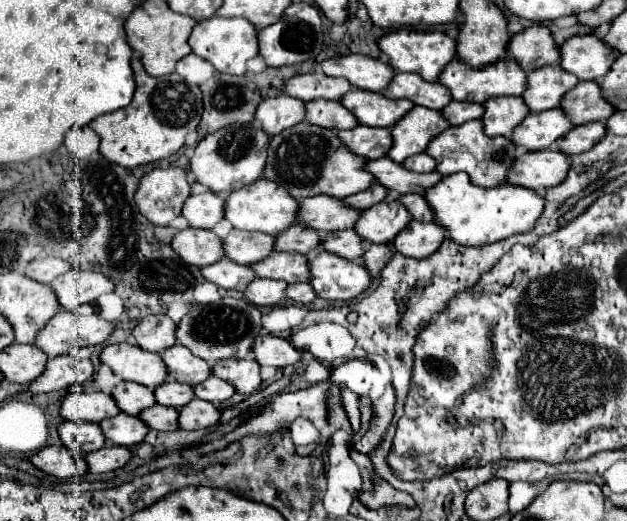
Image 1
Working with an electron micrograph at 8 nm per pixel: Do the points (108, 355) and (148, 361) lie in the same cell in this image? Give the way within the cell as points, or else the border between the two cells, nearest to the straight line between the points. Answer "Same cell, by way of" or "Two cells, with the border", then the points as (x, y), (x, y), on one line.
Same cell, by way of (122, 355)

